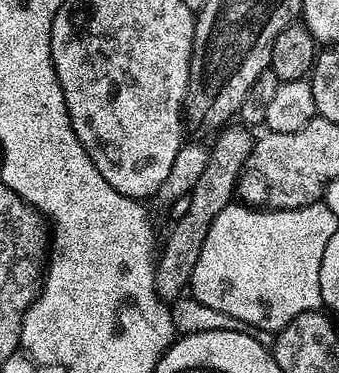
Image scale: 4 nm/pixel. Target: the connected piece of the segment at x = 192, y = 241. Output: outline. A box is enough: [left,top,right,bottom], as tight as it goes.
[154,127,255,302]

